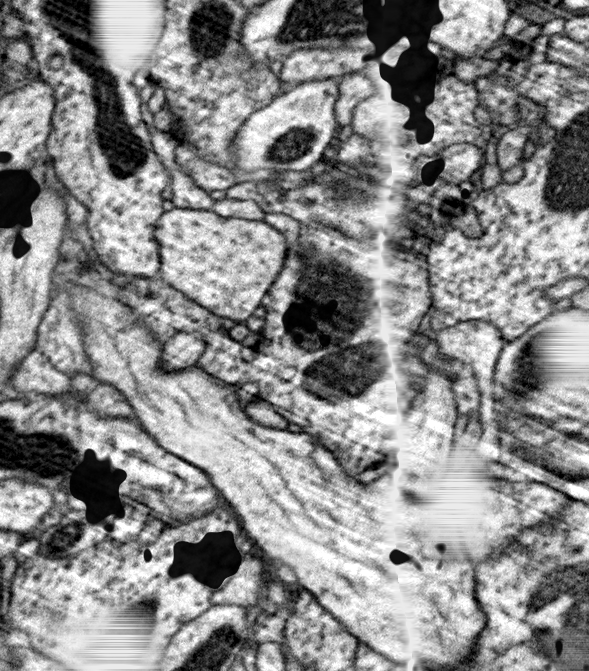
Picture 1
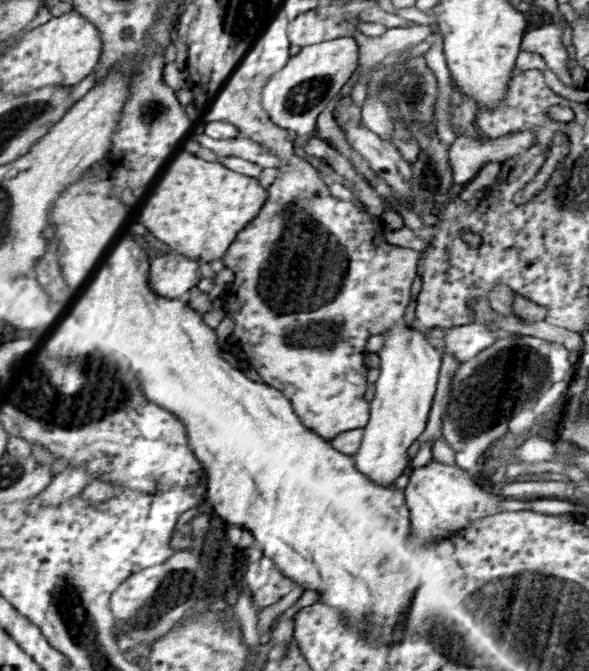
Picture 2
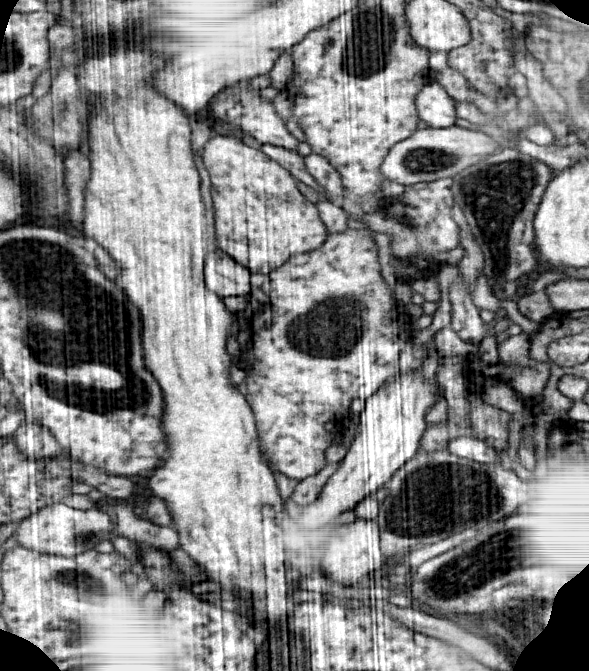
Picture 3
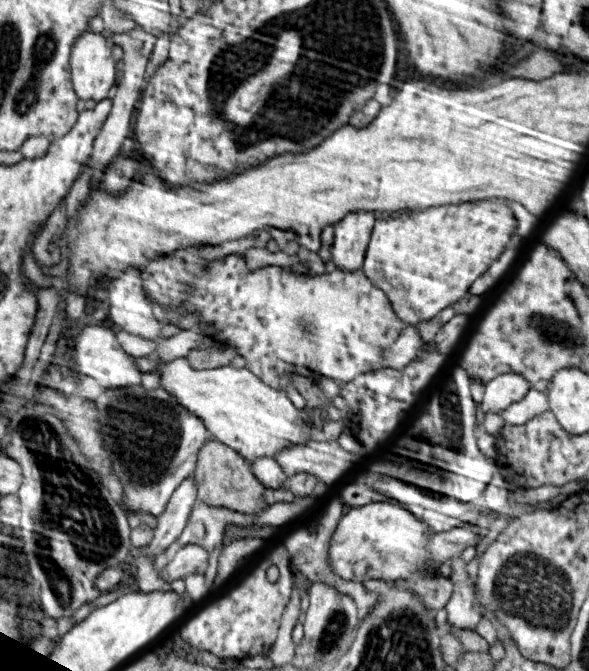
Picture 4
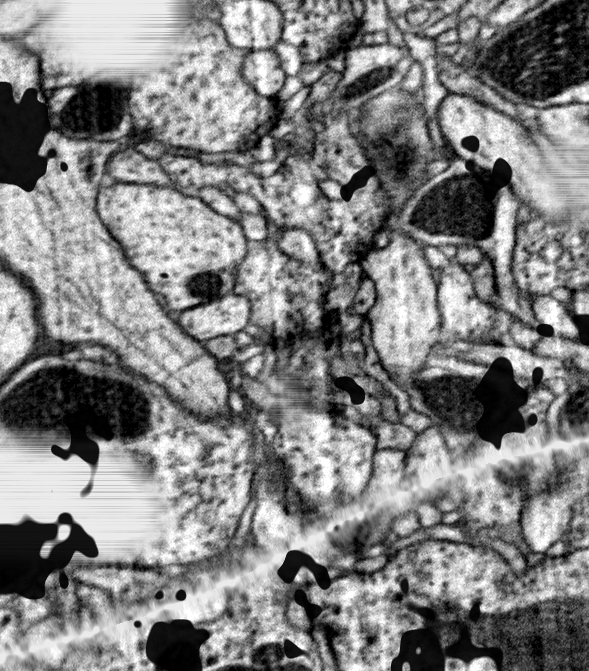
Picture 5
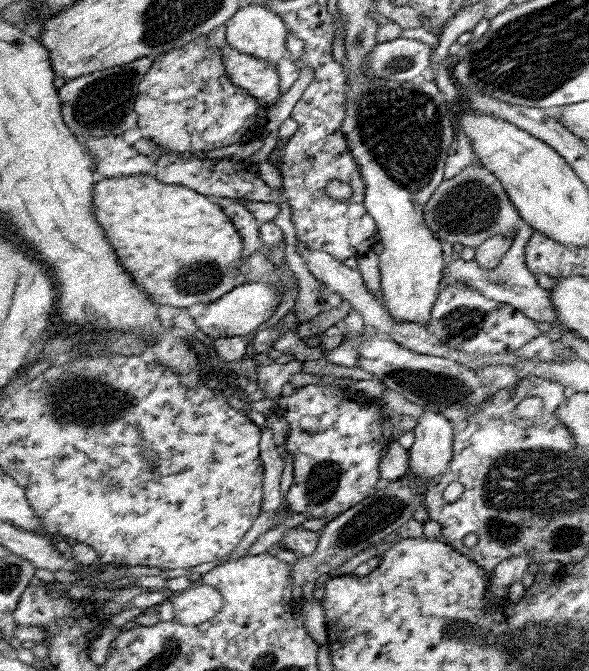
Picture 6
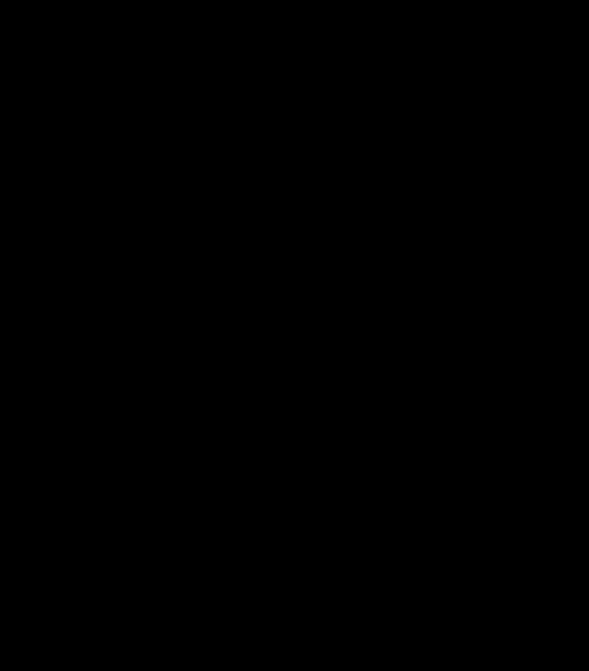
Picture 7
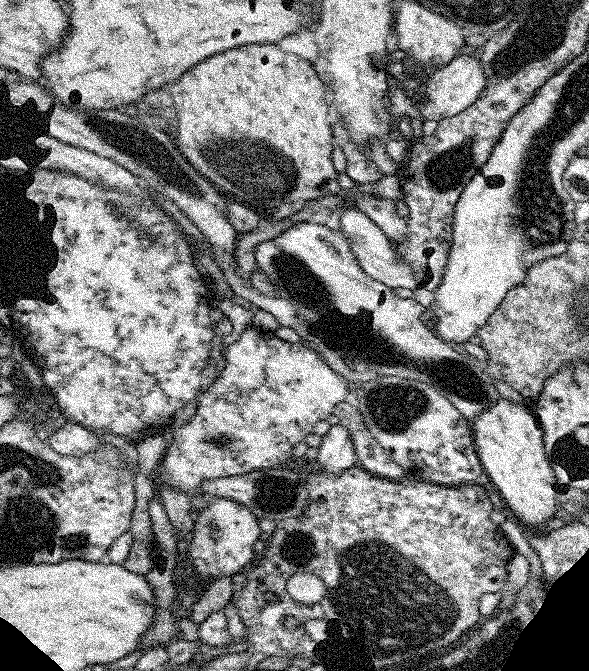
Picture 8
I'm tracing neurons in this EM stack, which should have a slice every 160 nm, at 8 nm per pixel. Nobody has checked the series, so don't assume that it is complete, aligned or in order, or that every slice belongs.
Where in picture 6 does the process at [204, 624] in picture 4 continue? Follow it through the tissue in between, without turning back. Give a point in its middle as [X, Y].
[543, 256]

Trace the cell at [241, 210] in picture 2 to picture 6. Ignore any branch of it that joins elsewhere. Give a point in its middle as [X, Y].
[176, 243]

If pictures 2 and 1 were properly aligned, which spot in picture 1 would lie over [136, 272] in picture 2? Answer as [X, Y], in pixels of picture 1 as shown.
[163, 336]

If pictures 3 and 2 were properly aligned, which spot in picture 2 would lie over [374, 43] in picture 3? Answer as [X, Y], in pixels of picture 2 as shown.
[242, 16]

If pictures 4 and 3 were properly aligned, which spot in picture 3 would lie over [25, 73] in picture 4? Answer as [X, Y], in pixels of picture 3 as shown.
[71, 593]

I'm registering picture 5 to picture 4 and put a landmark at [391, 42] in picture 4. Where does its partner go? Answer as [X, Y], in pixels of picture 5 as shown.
[17, 371]

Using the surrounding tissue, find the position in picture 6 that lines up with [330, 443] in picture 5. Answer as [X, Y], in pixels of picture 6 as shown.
[338, 440]

